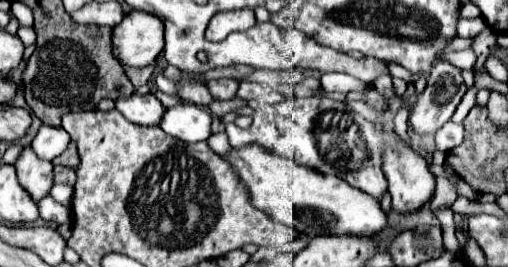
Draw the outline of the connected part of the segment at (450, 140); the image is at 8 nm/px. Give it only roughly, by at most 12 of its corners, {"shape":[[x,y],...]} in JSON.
{"shape":[[447,122],[435,134],[437,150],[463,142],[463,124]]}

